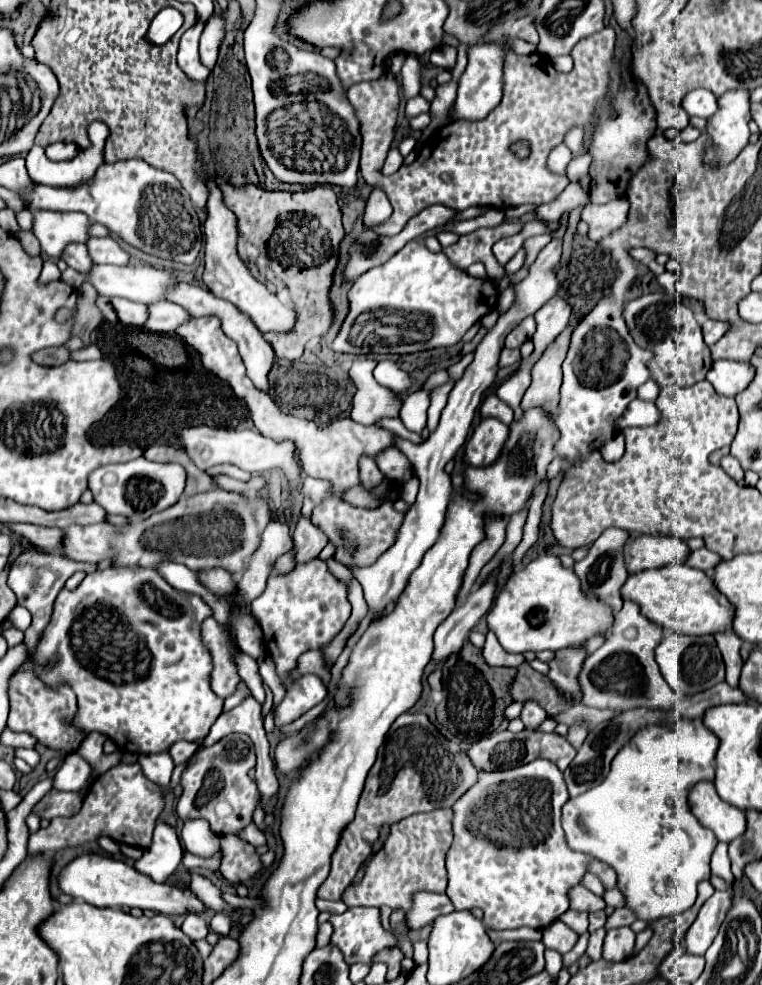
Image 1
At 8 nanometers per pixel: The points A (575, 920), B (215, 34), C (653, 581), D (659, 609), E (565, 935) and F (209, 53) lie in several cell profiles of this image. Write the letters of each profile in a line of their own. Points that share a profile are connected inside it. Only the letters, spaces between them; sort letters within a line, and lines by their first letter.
A
B F
C D
E

